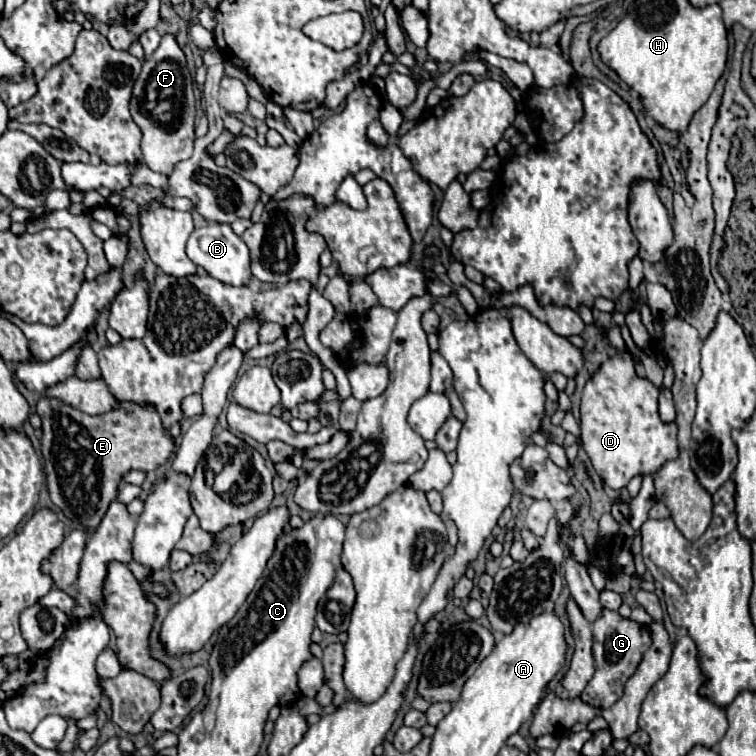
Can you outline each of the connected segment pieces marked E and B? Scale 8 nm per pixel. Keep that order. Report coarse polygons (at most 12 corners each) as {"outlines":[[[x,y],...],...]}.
{"outlines":[[[41,397],[49,497],[87,533],[175,447],[149,403]],[[207,223],[187,255],[213,279],[249,285],[249,249],[227,223]]]}

